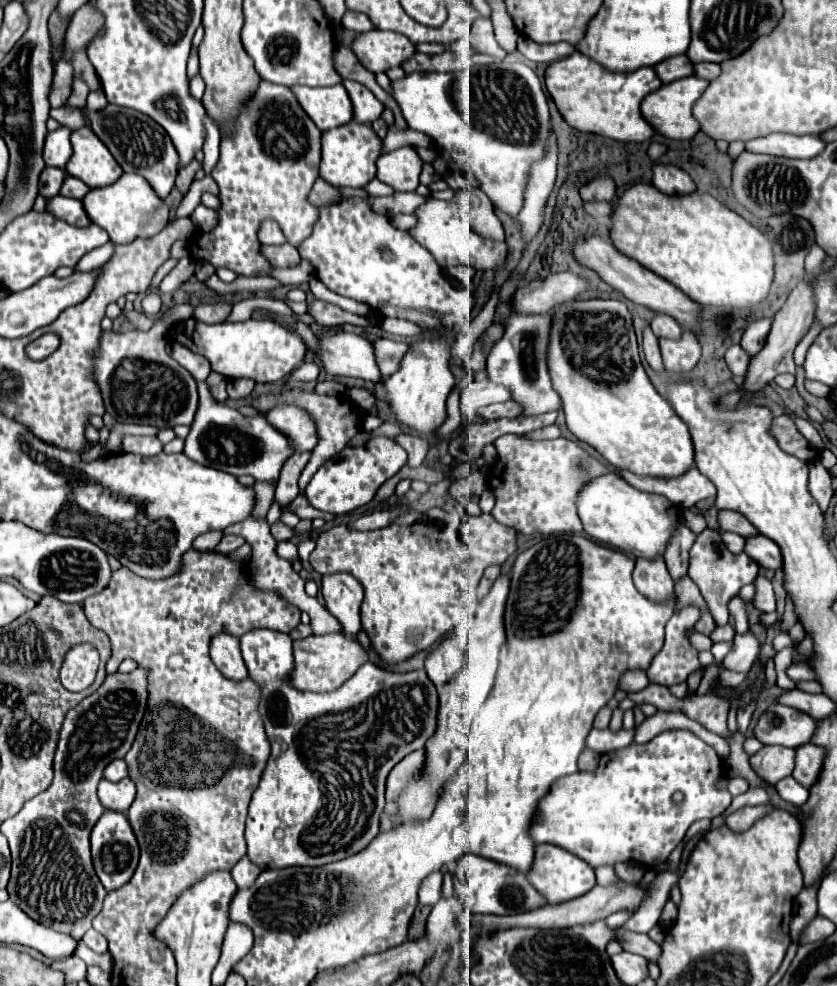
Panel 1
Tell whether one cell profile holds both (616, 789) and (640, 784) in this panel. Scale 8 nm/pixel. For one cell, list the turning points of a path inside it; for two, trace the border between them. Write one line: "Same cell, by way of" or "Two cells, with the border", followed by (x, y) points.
Same cell, by way of (633, 782)

